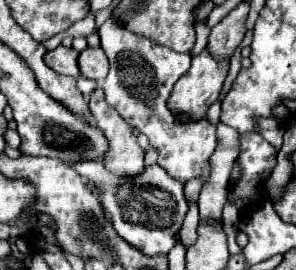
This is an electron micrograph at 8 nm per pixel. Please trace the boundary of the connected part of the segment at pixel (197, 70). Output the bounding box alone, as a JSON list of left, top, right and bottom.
[169,47,229,117]

